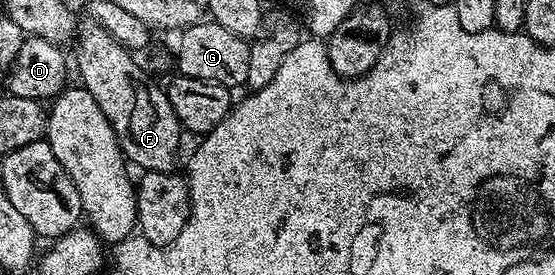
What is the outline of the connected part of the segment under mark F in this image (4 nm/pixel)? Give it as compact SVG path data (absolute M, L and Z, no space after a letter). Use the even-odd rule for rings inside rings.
M97 25L89 26L76 35L81 86L85 87L88 93L92 93L104 117L108 117L123 156L135 168L142 167L143 172L174 171L174 162L178 159L178 146L182 143L184 128L178 122L165 90L150 83L151 76L144 67L142 72L141 65L133 59L135 56L109 32Z

